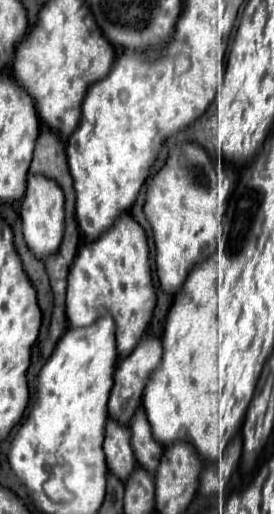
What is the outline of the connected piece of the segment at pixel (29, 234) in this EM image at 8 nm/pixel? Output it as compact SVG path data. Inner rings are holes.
M33 175L27 177L27 191L21 205L21 219L23 219L23 237L27 247L39 257L47 257L59 249L59 243L63 239L63 191L59 183L45 175Z

